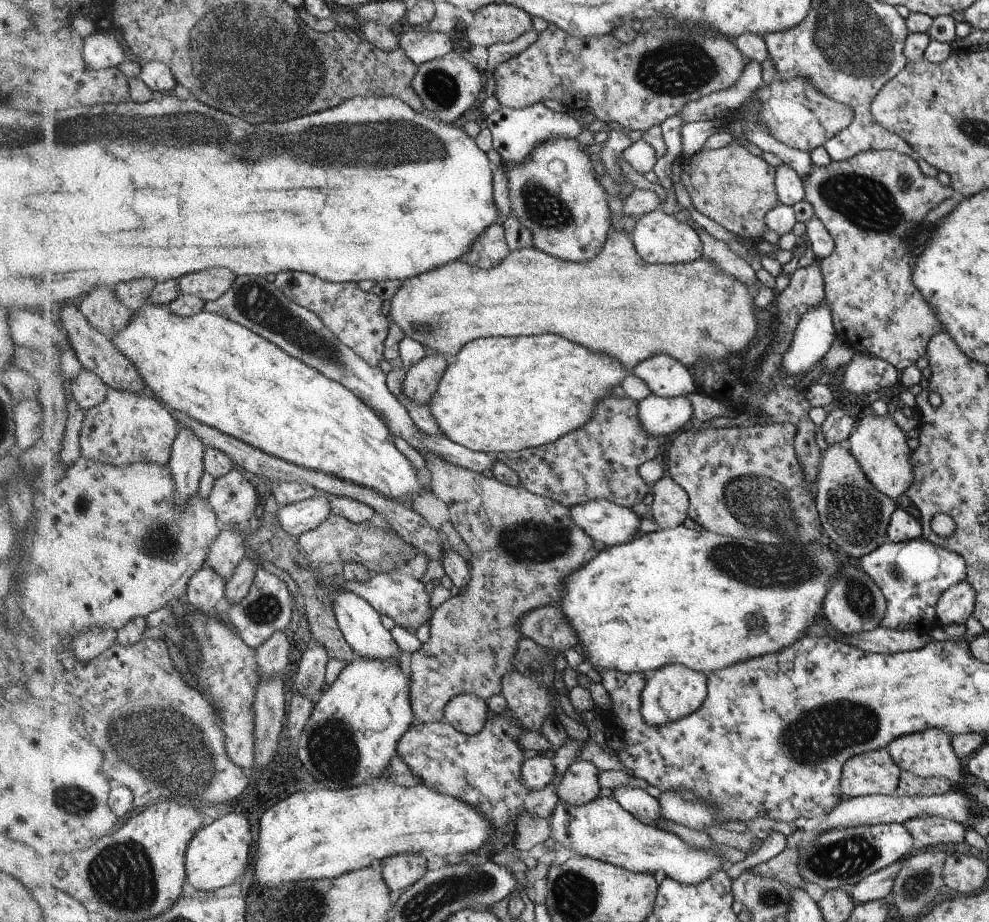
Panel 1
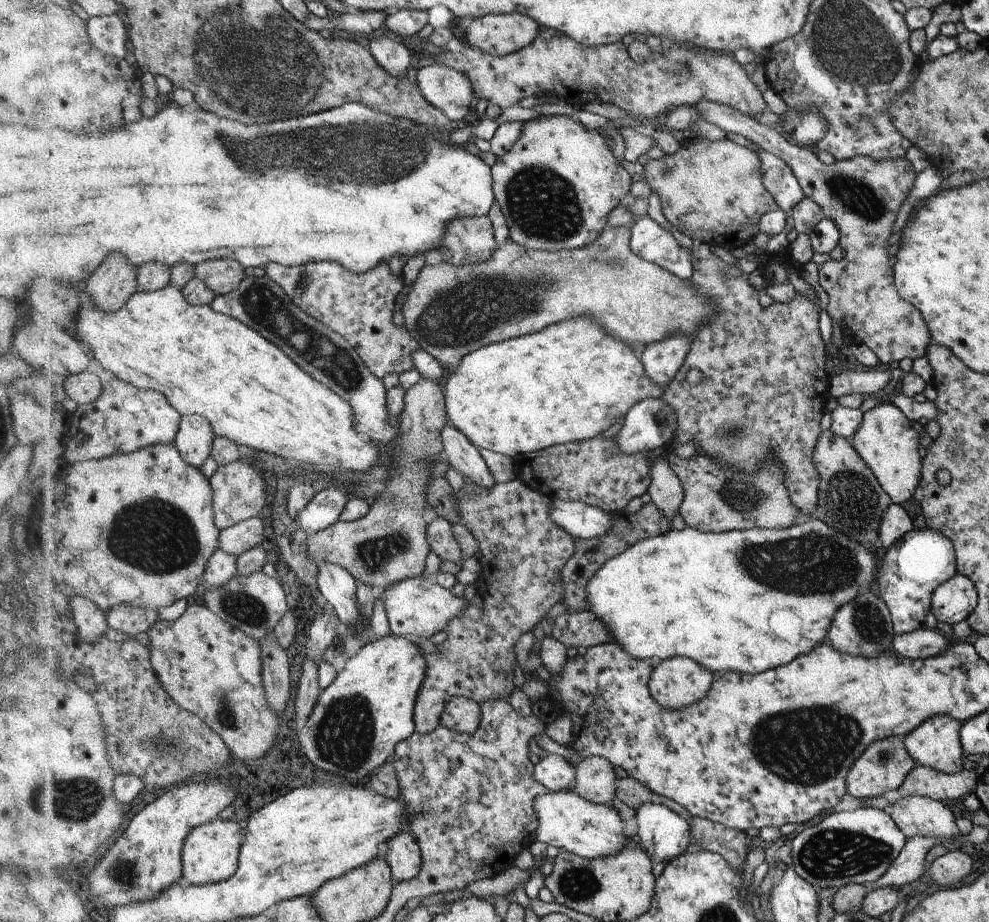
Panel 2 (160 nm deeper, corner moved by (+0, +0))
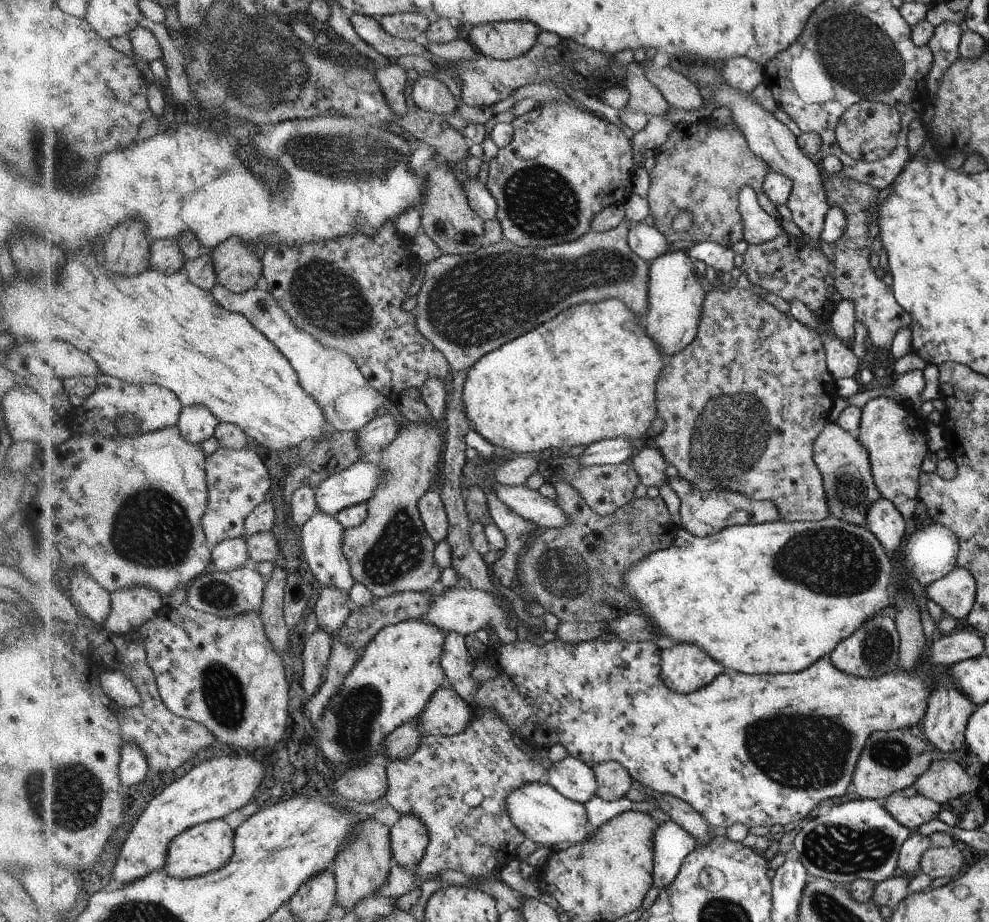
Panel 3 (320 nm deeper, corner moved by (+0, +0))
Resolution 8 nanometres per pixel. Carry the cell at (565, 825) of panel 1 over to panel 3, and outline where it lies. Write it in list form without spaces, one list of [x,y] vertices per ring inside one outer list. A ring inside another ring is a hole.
[[[530,782],[518,790],[512,790],[512,794],[508,794],[506,806],[516,828],[524,832],[526,839],[529,838],[532,842],[551,848],[564,842],[584,844],[590,840],[590,836],[594,836],[595,830],[588,822],[584,804],[573,802],[547,782]]]

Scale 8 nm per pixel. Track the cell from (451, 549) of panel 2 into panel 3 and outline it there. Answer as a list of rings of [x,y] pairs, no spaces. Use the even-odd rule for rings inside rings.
[[[433,490],[424,494],[419,502],[420,516],[422,516],[428,535],[435,544],[440,544],[448,536],[448,517],[441,500],[441,496]]]

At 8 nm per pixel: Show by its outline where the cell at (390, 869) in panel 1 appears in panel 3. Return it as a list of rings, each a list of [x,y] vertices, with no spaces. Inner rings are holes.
[[[400,816],[391,828],[390,836],[396,864],[412,868],[423,861],[428,847],[428,830],[416,816]]]

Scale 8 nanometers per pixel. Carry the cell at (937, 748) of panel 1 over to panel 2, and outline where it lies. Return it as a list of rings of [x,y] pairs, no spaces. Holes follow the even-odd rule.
[[[937,714],[904,736],[905,747],[918,765],[957,773],[960,770],[962,745],[960,721],[949,714]]]

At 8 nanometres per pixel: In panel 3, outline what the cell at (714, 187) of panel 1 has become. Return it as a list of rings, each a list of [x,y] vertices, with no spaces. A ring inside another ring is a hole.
[[[712,118],[700,119],[695,123],[678,123],[668,140],[658,147],[655,160],[647,200],[649,213],[654,216],[654,227],[660,232],[670,228],[679,211],[687,210],[692,214],[693,223],[688,234],[695,240],[726,246],[742,241],[744,220],[741,193],[748,187],[754,190],[760,207],[769,216],[780,219],[778,206],[763,190],[770,168],[751,150],[734,121],[726,126]]]

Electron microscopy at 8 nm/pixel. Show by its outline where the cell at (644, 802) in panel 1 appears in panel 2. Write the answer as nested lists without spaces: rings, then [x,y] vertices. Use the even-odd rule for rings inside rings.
[[[658,803],[643,804],[637,810],[636,839],[654,862],[668,864],[686,852],[691,844],[691,826],[677,812]]]

